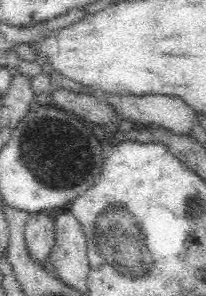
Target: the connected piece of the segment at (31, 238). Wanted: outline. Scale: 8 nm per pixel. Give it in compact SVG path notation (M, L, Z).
M34 213L24 229L27 256L36 265L43 266L50 259L54 246L53 213Z

